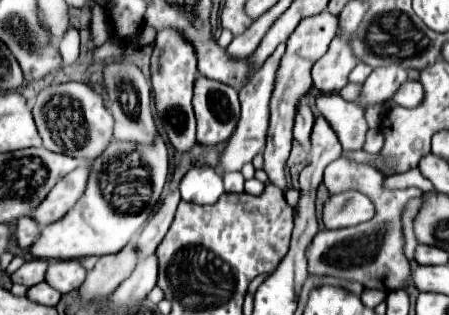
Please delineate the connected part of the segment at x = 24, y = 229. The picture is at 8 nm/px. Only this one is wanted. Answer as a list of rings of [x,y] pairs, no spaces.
[[[31,215],[21,217],[21,219],[17,221],[15,237],[17,237],[17,243],[19,243],[21,249],[29,249],[29,247],[37,241],[39,233],[41,233],[41,227],[39,227],[39,223],[37,223]]]

